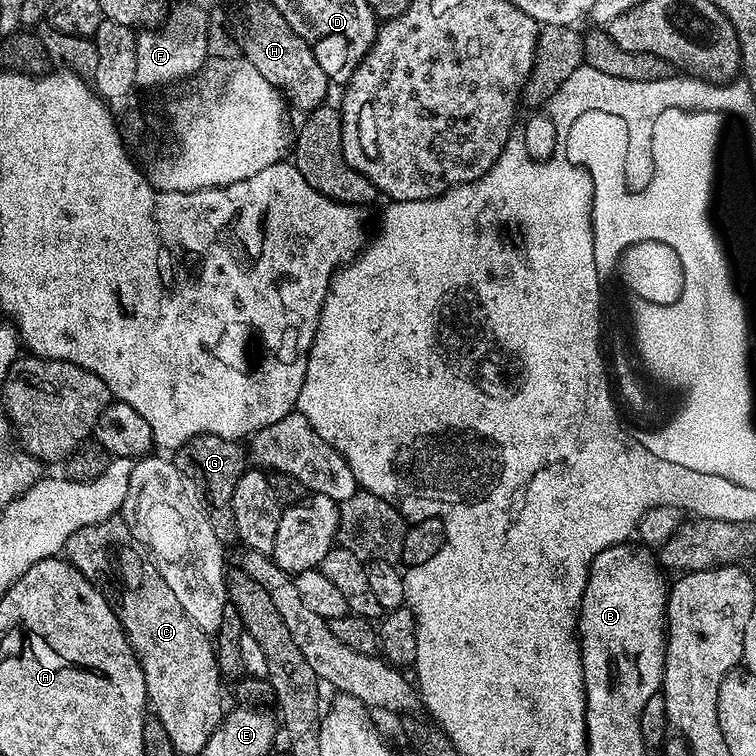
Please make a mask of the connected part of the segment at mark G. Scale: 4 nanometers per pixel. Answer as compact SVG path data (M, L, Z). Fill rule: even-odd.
M196 435L188 439L182 447L175 449L172 461L176 469L188 472L202 510L220 543L225 546L230 546L232 542L234 544L239 536L234 522L232 500L234 487L248 468L245 447L239 441L218 438L217 435Z

